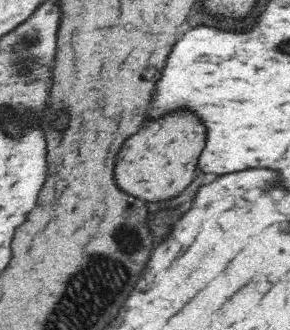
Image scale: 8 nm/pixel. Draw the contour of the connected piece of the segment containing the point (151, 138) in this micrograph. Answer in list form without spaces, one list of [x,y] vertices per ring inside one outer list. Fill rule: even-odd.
[[[174,113],[160,121],[146,123],[138,135],[132,135],[120,149],[113,180],[120,190],[144,203],[170,200],[194,181],[196,161],[204,149],[204,143],[206,129],[190,113]]]

